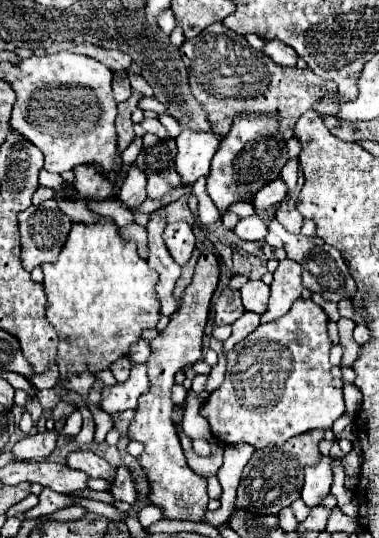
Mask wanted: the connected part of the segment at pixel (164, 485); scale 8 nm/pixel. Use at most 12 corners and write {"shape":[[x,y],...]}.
{"shape":[[199,256],[167,328],[151,340],[149,390],[127,430],[147,500],[201,522],[207,480],[171,420],[177,370],[203,356],[219,258]]}

